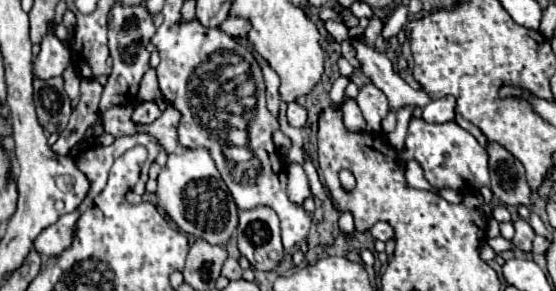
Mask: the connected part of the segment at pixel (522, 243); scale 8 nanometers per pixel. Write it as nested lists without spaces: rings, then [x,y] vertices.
[[[518,219],[518,221],[514,223],[514,229],[516,229],[514,239],[512,239],[514,247],[516,247],[518,251],[522,251],[522,253],[530,253],[530,251],[532,251],[532,239],[534,239],[536,233],[534,233],[532,227],[528,225],[528,221],[524,221],[524,219]]]

